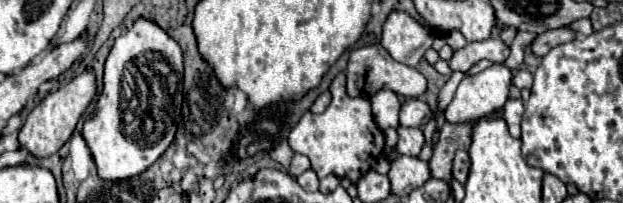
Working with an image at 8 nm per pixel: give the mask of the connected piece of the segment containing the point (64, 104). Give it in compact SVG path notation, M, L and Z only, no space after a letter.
M86 70L84 74L76 76L72 82L68 82L66 86L58 88L56 92L50 92L26 118L24 126L20 128L20 148L28 150L32 156L36 158L48 158L52 154L56 154L72 136L80 116L84 114L84 110L88 108L90 100L96 94L96 82L94 82L94 74L90 70Z

